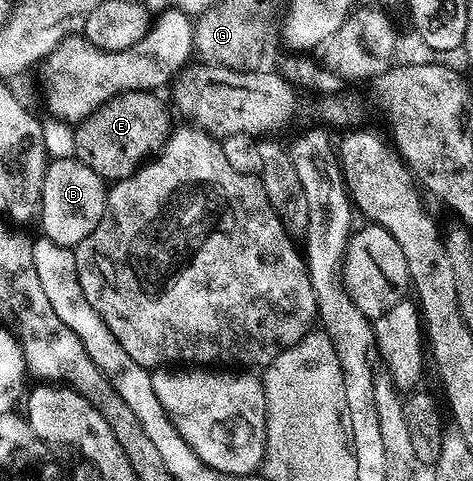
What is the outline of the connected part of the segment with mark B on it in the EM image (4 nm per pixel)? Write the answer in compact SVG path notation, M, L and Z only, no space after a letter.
M71 156L52 159L47 165L46 176L43 177L39 209L44 237L62 246L78 246L100 223L107 206L107 191L106 181L78 159Z

